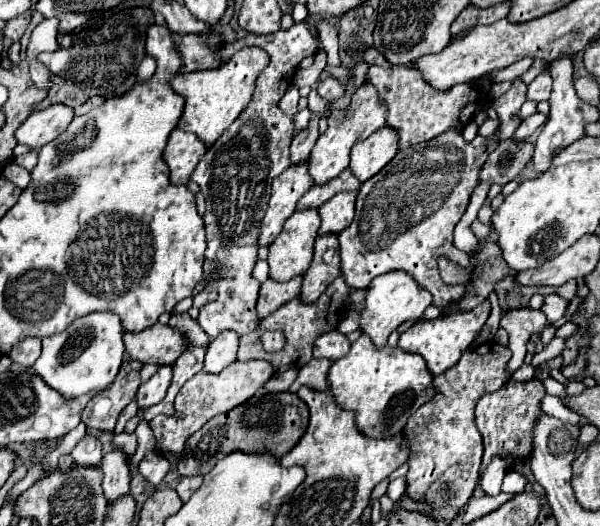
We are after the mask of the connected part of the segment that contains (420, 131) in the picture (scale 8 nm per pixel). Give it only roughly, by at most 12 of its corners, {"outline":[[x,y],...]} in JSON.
{"outline":[[370,65],[400,149],[462,133],[494,101],[474,83],[434,91],[418,71]]}

